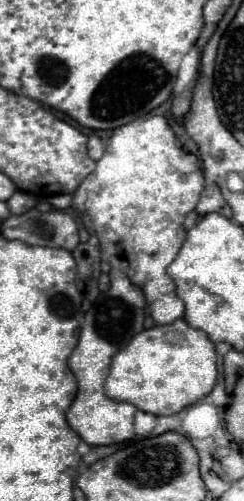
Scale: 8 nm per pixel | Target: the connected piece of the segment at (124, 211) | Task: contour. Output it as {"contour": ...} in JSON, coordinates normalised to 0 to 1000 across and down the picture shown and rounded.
{"contour":[[[594,230],[582,234],[570,234],[537,244],[537,248],[512,248],[512,251],[492,251],[488,255],[471,255],[471,259],[385,259],[385,261],[463,261],[463,263],[373,263],[365,271],[381,271],[381,267],[406,271],[422,285],[430,287],[430,303],[426,309],[410,319],[389,319],[393,323],[393,335],[389,341],[377,343],[324,371],[324,375],[307,381],[316,387],[324,387],[324,379],[340,379],[340,375],[357,375],[365,379],[365,395],[357,395],[357,423],[324,423],[328,427],[348,425],[348,441],[340,445],[344,453],[357,457],[369,469],[389,469],[406,477],[410,485],[410,499],[414,499],[414,515],[422,521],[434,521],[451,527],[451,521],[496,521],[492,539],[516,547],[516,551],[529,551],[529,559],[537,563],[553,563],[553,567],[570,567],[578,575],[586,575],[586,587],[594,587],[594,595],[602,595],[602,607],[611,607],[611,619],[619,619],[619,635],[635,639],[635,647],[701,647],[701,643],[717,643],[717,639],[742,639],[750,635],[750,627],[758,627],[758,607],[717,591],[717,567],[709,567],[709,559],[684,551],[684,543],[676,543],[676,535],[717,519],[717,511],[725,511],[725,503],[734,503],[734,495],[750,491],[750,483],[758,483],[758,459],[750,459],[750,451],[742,451],[742,443],[750,443],[750,435],[799,415],[799,407],[807,407],[807,399],[816,399],[816,387],[824,387],[824,379],[832,379],[832,347],[816,343],[816,319],[807,319],[807,311],[791,311],[791,307],[775,307],[775,303],[758,303],[742,291],[725,291],[725,275],[717,275],[717,267],[709,267],[709,259],[701,259],[701,251],[693,251],[693,244],[668,236],[668,232],[656,230]]]}

